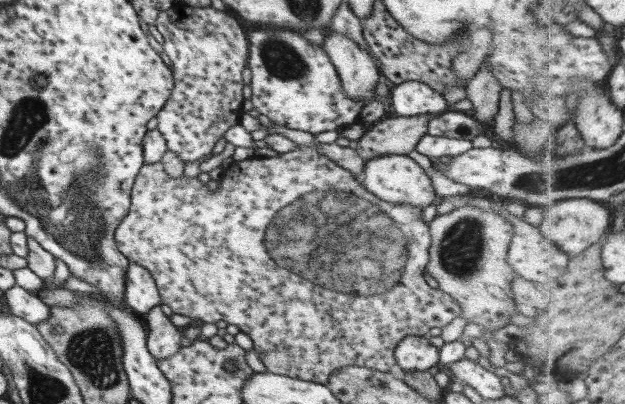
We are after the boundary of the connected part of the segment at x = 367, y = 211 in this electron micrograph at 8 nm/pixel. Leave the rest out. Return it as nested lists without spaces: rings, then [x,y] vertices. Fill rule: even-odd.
[[[298,145],[298,148],[274,158],[253,157],[246,162],[233,161],[223,170],[217,180],[217,187],[214,192],[210,192],[206,183],[200,182],[198,178],[186,178],[183,175],[180,178],[168,178],[160,162],[143,164],[132,185],[128,213],[114,229],[115,245],[128,262],[144,268],[150,274],[158,289],[161,304],[167,304],[174,314],[182,314],[193,321],[202,320],[204,323],[224,320],[247,334],[251,338],[253,350],[263,354],[259,360],[266,372],[323,385],[327,383],[332,371],[342,367],[367,366],[372,370],[386,372],[395,364],[393,352],[399,340],[407,336],[427,336],[430,328],[442,328],[459,316],[460,305],[424,281],[431,236],[429,226],[422,220],[422,210],[377,199],[363,188],[359,179],[322,156],[317,148]]]

